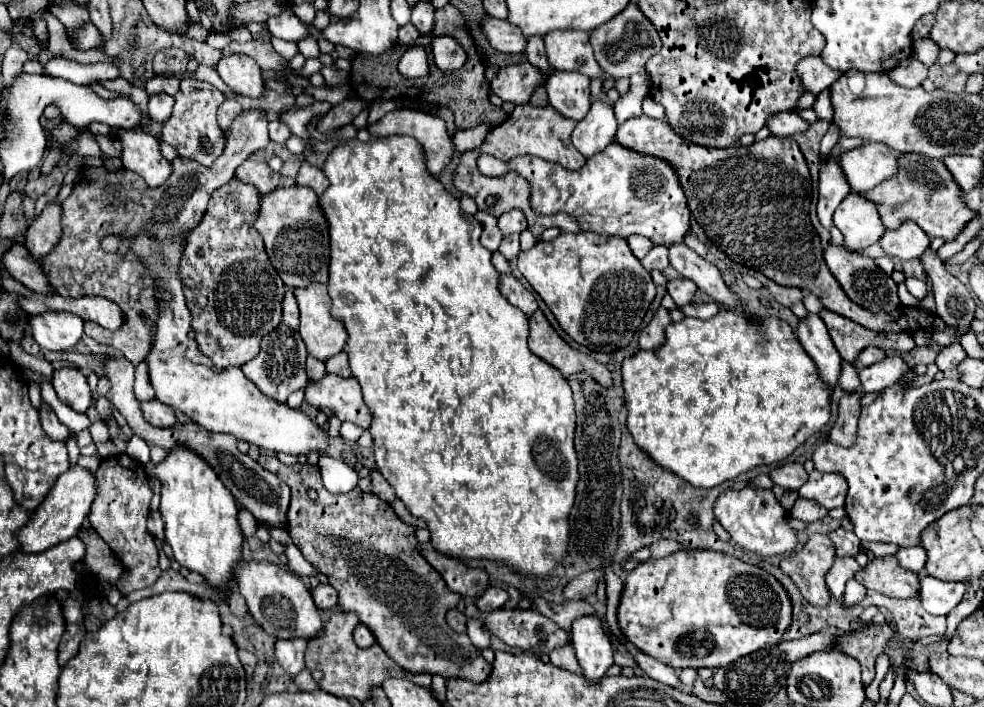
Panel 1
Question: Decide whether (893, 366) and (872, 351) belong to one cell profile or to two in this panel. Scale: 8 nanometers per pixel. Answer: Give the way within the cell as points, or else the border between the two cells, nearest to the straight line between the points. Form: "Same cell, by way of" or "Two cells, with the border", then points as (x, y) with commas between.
Two cells, with the border (859, 368), (877, 364), (877, 362), (881, 362), (881, 360), (884, 360), (887, 356)

